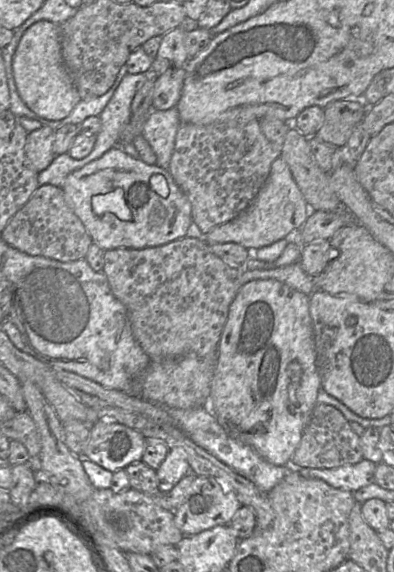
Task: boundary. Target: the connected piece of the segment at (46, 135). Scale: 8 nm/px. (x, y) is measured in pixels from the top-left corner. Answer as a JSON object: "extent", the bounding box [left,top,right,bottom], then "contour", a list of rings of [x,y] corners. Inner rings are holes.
{"extent":[25,125,56,173],"contour":[[[42,125],[28,133],[25,143],[25,155],[29,166],[37,173],[46,169],[56,155],[53,152],[55,130]]]}

